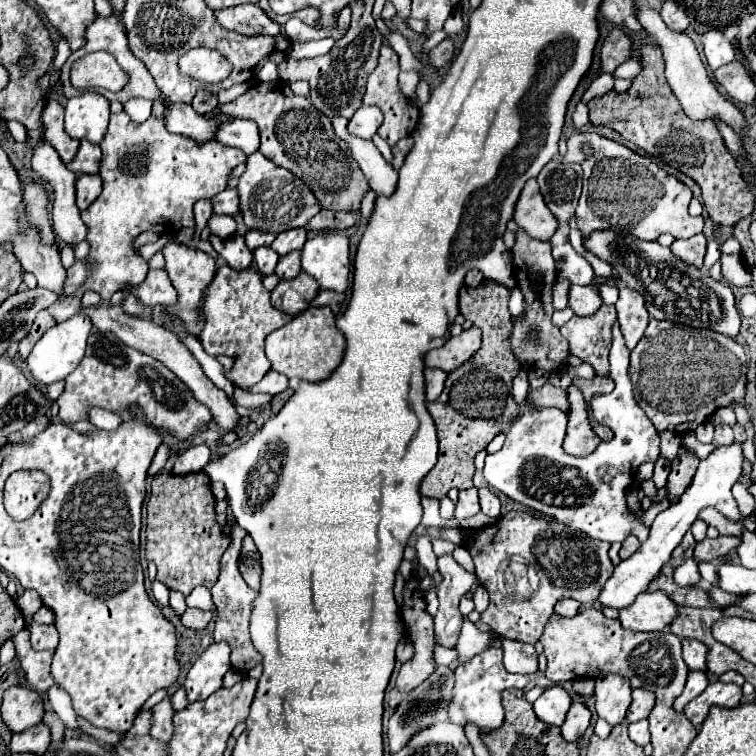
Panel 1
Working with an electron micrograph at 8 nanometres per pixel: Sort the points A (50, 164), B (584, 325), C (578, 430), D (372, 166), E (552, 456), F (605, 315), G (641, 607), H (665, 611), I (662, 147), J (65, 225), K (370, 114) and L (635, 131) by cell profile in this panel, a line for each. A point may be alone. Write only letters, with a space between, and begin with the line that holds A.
A J
B F
C
D
E
G H
I L
K

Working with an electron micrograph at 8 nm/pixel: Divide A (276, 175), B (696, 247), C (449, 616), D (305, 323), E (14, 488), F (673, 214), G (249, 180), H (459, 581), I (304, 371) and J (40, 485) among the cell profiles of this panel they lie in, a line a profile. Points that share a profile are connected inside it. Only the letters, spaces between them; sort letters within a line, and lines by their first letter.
A G
B
C H
D I
E J
F

